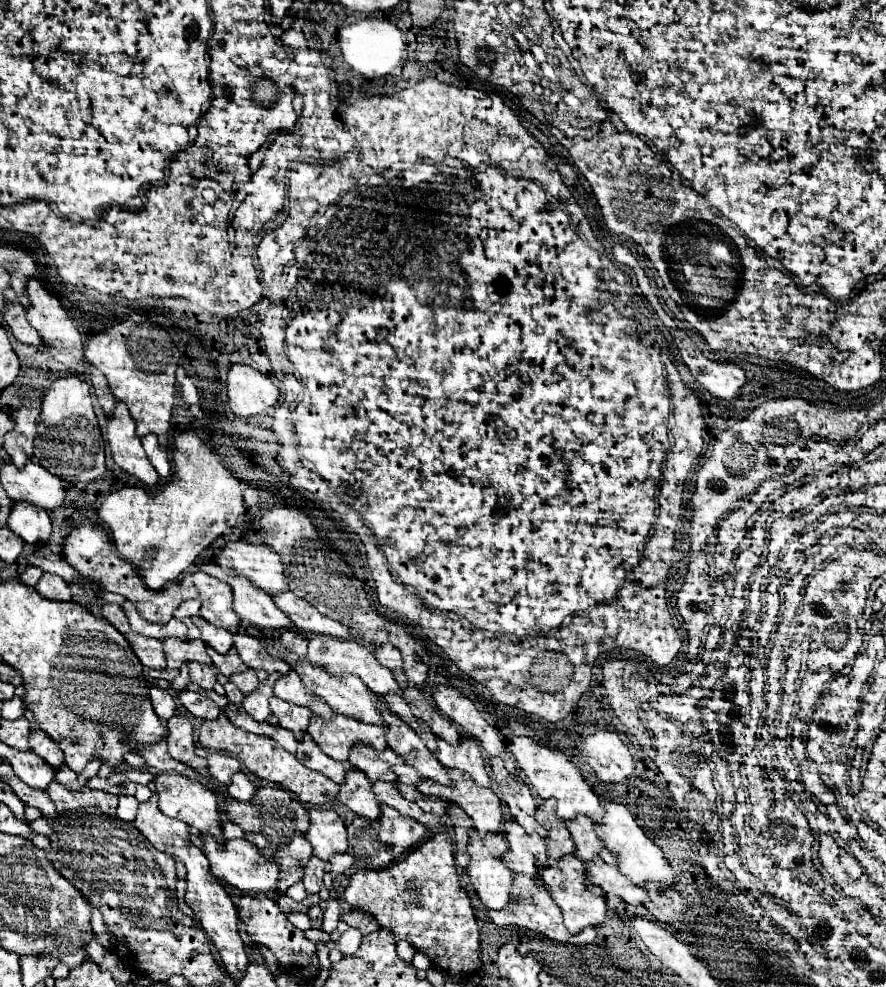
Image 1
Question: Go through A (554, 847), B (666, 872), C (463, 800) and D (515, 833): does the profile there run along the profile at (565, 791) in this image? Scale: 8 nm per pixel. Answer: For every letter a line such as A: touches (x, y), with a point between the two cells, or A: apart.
A: touches (559, 817)
B: touches (603, 814)
C: apart
D: apart

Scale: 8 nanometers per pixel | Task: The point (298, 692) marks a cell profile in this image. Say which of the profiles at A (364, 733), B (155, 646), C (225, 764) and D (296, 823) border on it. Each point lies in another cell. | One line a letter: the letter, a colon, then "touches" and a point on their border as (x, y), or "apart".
A: touches (322, 717)
B: apart
C: apart
D: apart

